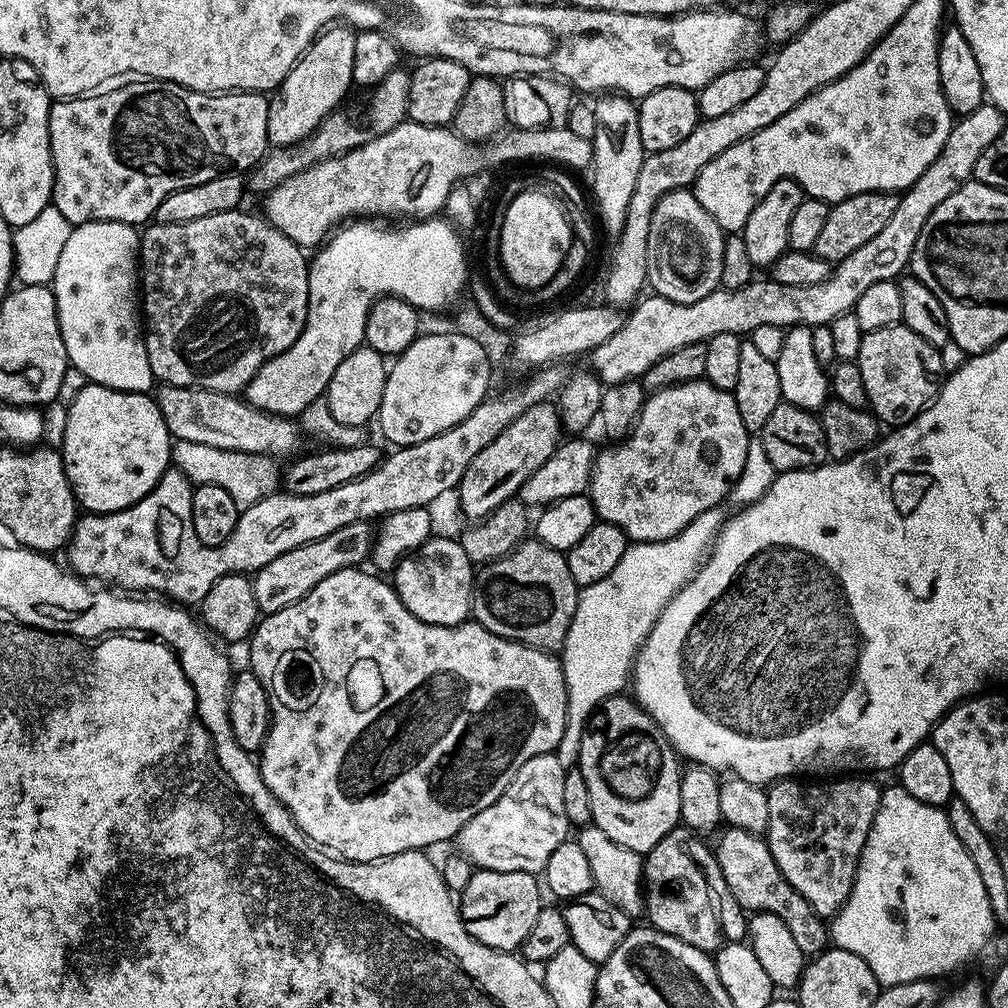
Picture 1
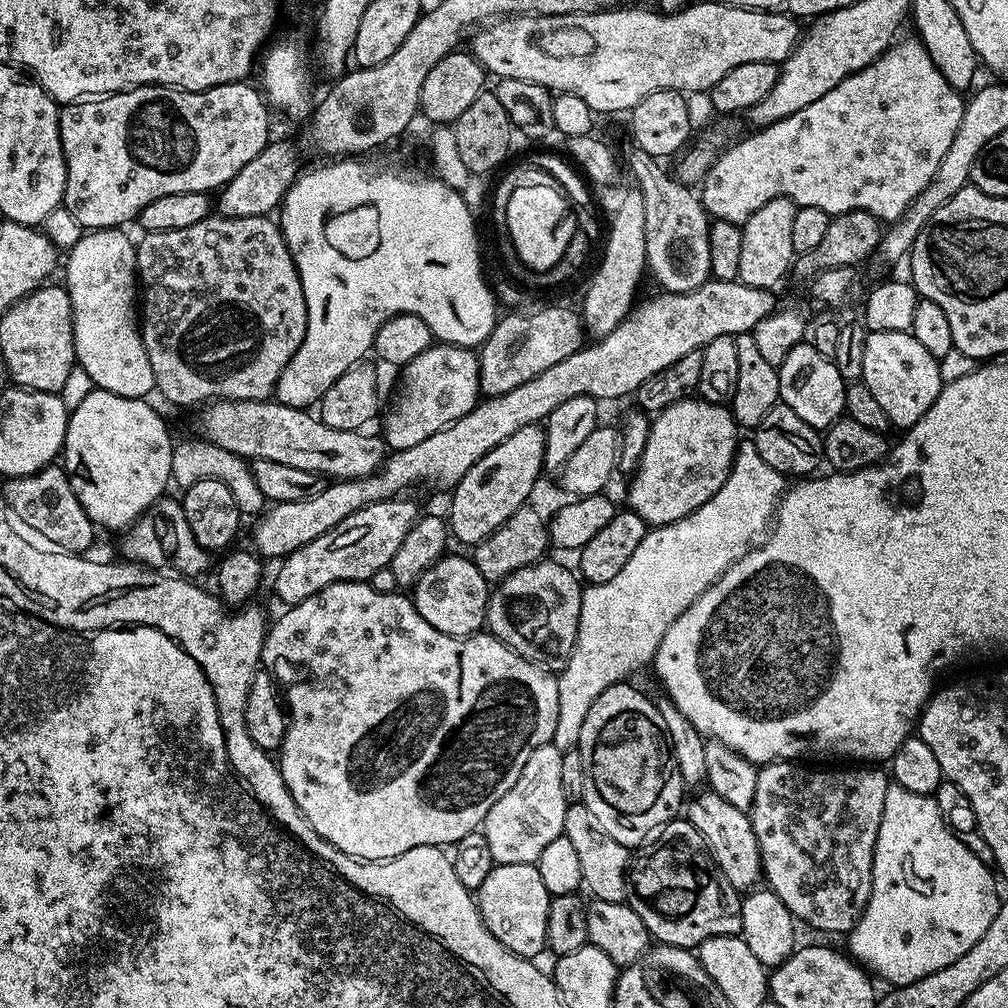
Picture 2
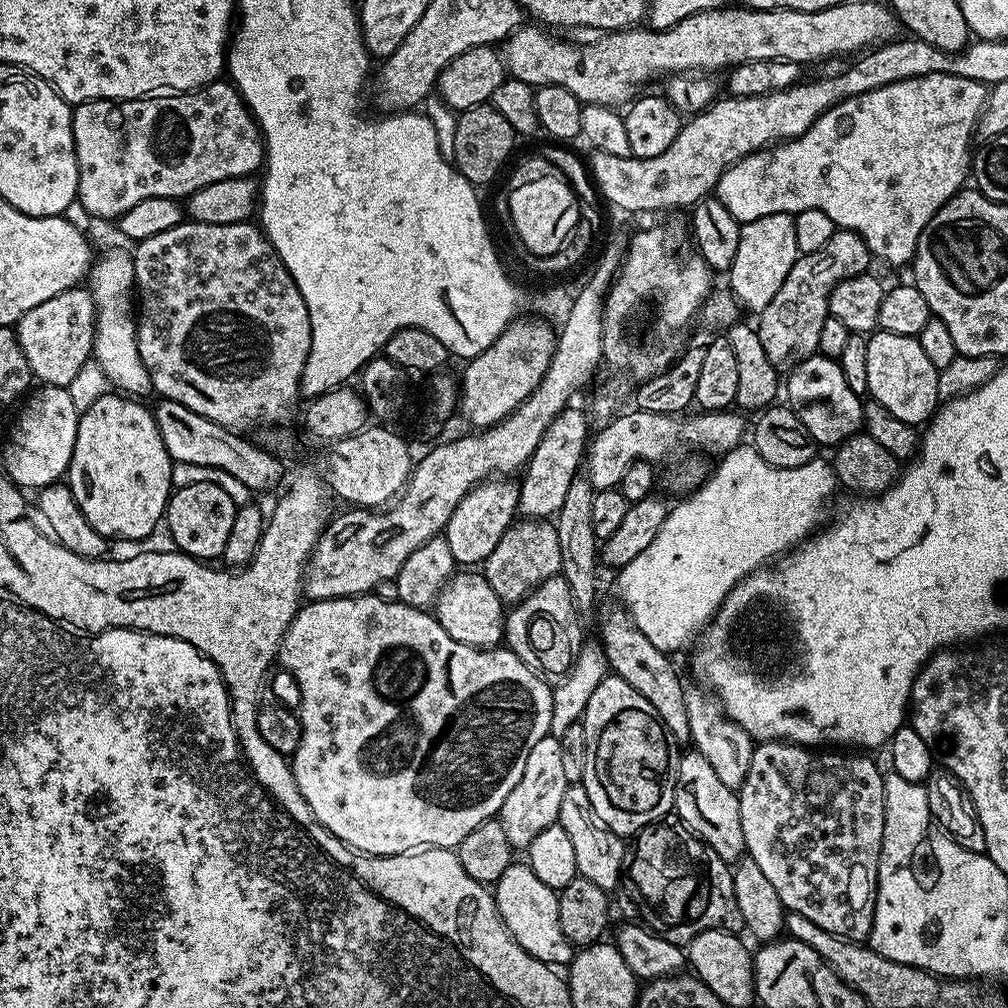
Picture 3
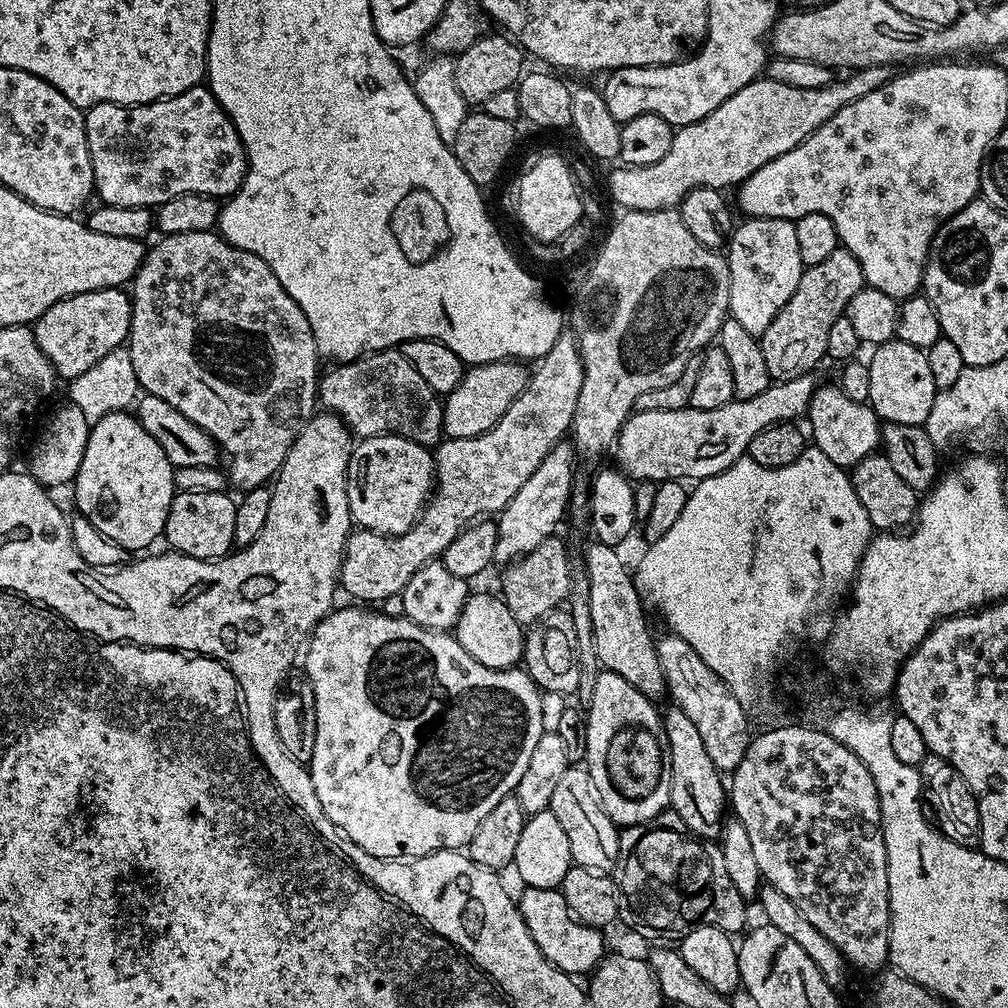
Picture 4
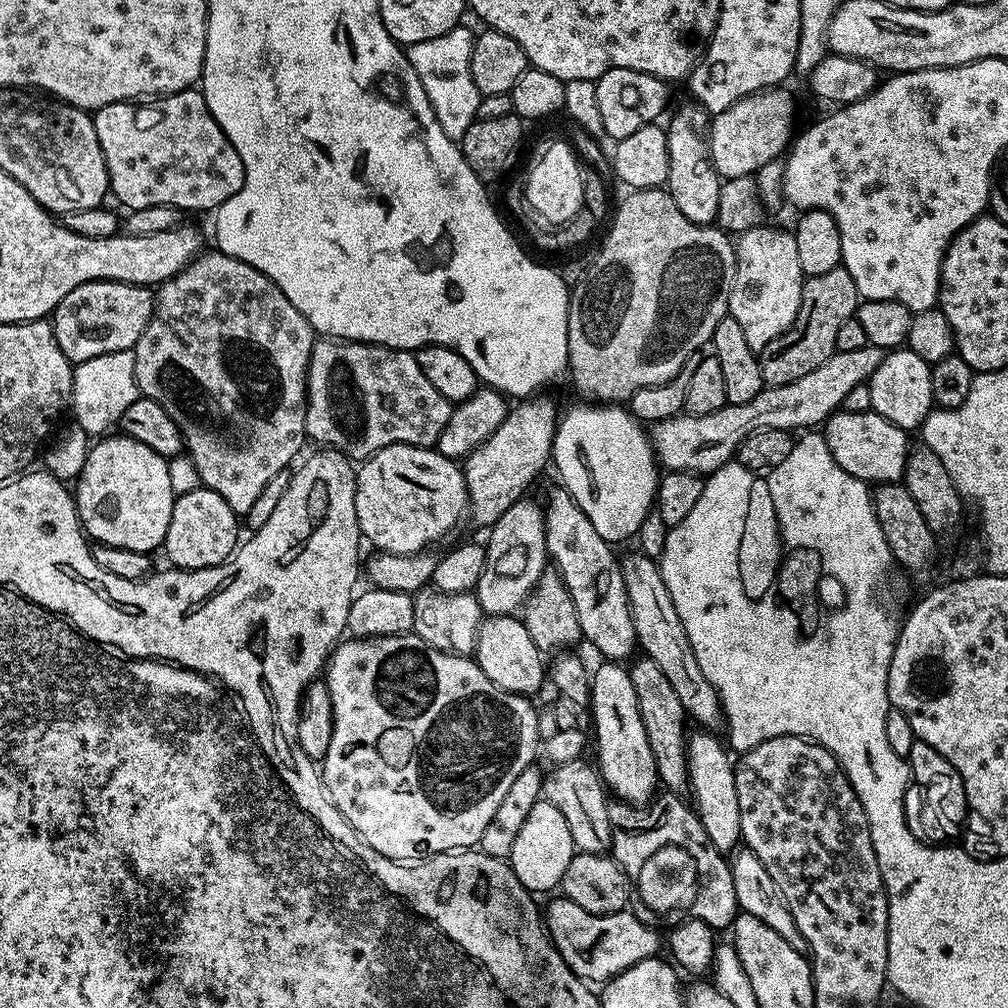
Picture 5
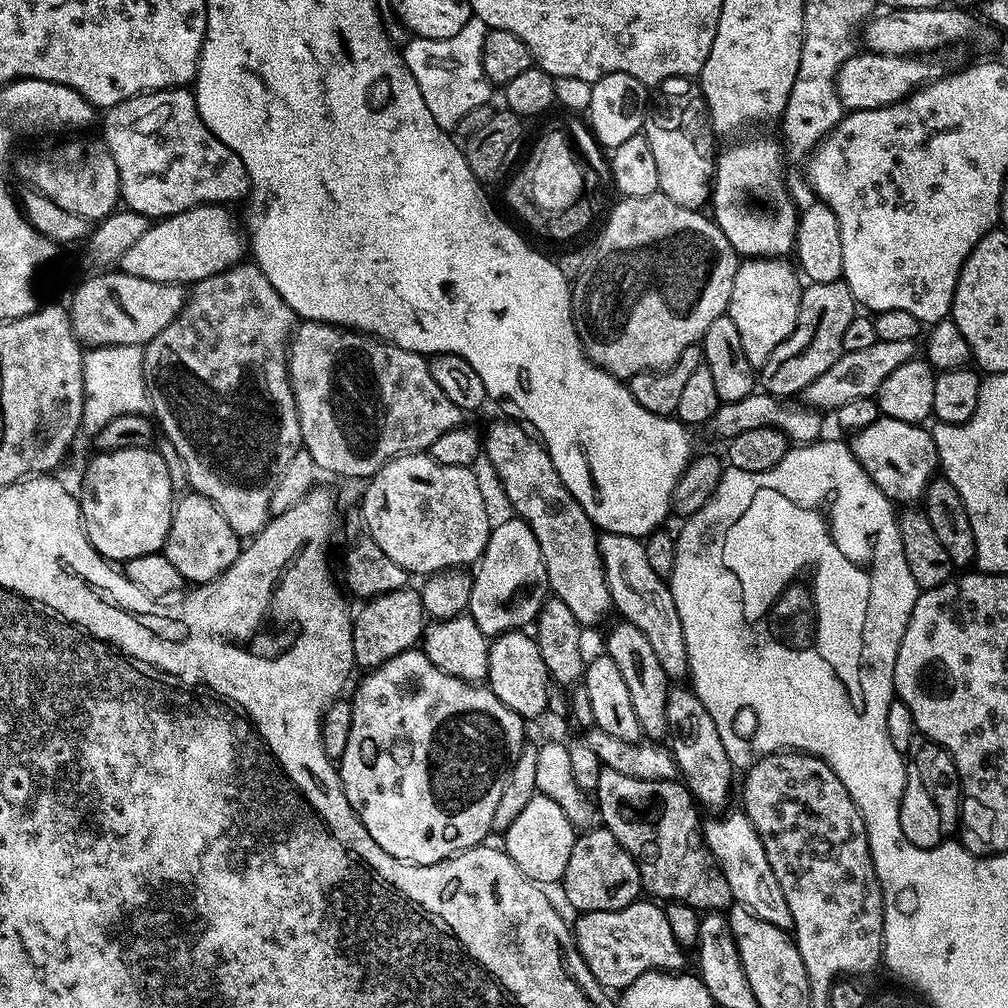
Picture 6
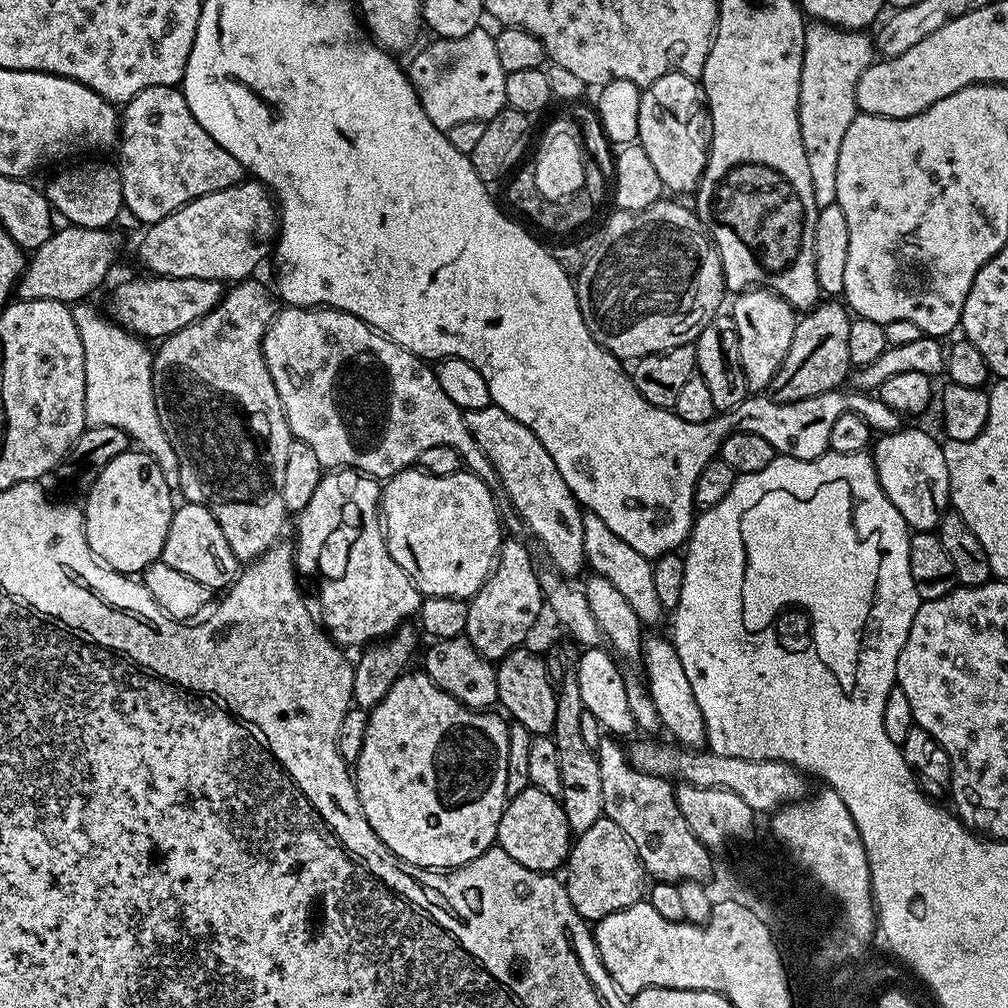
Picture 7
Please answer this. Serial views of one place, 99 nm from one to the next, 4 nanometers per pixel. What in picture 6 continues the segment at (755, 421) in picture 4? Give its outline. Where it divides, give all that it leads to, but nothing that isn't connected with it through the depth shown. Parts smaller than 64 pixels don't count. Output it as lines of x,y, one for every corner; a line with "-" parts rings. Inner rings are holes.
876,339
874,346
870,346
870,350
845,351
838,358
838,362
834,362
834,366
830,366
830,370
825,370
820,377
814,378
814,382
810,382
810,386
806,386
806,390
802,393
803,403
821,413
832,414
835,413
838,406
843,406
845,402
851,402
857,398
873,398
879,392
882,382
886,382
886,378
890,378
890,374
894,374
894,370
898,370
898,366
917,359
917,356
916,340
886,342

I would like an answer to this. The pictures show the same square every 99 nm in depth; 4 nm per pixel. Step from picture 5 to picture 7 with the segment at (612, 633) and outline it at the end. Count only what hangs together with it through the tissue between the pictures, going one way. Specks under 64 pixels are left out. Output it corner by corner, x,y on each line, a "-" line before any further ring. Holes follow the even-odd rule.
490,403
484,408
464,412
466,430
478,442
482,454
490,458
490,466
500,479
499,487
504,488
512,508
528,523
530,531
536,535
538,543
544,547
553,569
565,578
576,578
580,571
585,571
584,543
582,542
582,518
585,509
574,498
566,478
558,474
554,458
538,442
538,438
518,418
510,418
506,410

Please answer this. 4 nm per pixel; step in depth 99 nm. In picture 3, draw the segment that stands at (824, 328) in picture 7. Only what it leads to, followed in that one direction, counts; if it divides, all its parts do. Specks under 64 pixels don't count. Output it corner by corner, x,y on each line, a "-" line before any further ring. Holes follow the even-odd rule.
843,230
836,231
822,250
797,255
794,266
790,266
790,274
786,274
786,282
782,282
778,294
770,298
770,306
758,314
760,324
755,325
762,347
766,349
766,358
770,358
777,372
787,374
806,358
817,355
822,322
826,322
829,315
828,299
832,288
846,278
869,271
873,267
871,264
874,264
872,252
858,233

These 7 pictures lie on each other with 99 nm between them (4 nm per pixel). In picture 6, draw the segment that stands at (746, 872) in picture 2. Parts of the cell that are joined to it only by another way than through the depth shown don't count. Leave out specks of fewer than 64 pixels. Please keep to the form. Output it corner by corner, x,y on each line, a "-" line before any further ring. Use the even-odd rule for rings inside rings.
620,618
617,624
608,632
604,640
603,651
622,670
622,678
626,681
626,690
630,693
630,702
634,706
634,714
638,717
641,733
649,741
660,742
668,736
666,720
666,702
670,677
662,670
662,662
658,662
658,654
654,654
646,634
638,630
630,621

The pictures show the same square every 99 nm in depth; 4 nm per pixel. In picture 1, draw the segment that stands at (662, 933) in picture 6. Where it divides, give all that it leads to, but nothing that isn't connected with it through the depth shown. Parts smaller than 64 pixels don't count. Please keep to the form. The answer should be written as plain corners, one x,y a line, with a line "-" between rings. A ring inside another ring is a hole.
481,868
473,871
470,886
459,893
460,917
468,933
478,938
478,942
499,952
515,953
523,949
530,930
534,930
534,922
538,922
542,907
540,888
542,892
541,881
531,872
499,872

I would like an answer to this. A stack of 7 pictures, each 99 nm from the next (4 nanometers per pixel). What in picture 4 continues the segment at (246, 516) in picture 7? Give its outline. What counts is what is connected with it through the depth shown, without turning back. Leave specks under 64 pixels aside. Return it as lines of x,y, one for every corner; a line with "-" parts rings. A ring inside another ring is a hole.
219,231
161,235
159,239
153,248
151,245
147,249
142,266
130,281
132,321
126,347
130,354
130,362
134,362
136,383
145,393
157,395
158,398
174,406
175,410
184,414
190,422
197,424
216,441
223,455
225,457
228,455
226,472
233,489
236,487
240,488
239,490
247,490
267,485
284,465
290,446
318,408
318,371
316,372
318,353
314,334
310,330
310,322
306,314
302,314
298,302
294,302
294,298
286,294
282,282
274,278
274,270
270,270
270,266
266,266
266,262
258,258
258,254
250,254
225,240

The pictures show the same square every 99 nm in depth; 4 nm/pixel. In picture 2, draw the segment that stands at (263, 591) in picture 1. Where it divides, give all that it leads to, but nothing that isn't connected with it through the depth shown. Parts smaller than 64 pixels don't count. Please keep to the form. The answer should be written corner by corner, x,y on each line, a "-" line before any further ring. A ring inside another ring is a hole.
393,498
368,504
350,514
350,518
338,522
338,526
326,534
314,538
314,542
306,542
289,556
283,557
276,572
277,598
284,606
291,606
318,594
318,590
326,590
326,586
334,582
368,582
383,568
385,571
391,565
398,546
402,546
402,538
410,534
418,519
415,502
404,499

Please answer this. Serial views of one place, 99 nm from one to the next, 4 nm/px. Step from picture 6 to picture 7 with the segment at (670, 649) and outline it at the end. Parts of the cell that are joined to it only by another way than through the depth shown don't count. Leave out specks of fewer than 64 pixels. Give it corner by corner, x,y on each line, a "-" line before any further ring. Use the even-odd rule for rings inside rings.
585,511
582,518
582,542
587,567
592,568
591,571
595,575
607,578
625,596
634,614
638,614
641,624
651,626
658,623
663,616
665,619
666,609
662,606
662,601
658,598
656,587
654,587
653,561
638,554
634,546
622,542
622,538
618,538
618,534
614,534
614,530
610,530
610,526
606,526
602,518
598,518
598,514
590,511

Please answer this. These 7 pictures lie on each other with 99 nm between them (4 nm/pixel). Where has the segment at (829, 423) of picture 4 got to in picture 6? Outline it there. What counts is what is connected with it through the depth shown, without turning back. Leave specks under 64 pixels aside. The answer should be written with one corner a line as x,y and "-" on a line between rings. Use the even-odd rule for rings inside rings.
881,415
878,422
866,426
866,430
858,430
851,437
850,447
854,458
876,483
878,490
882,490
888,500
900,506
919,501
938,468
931,431
919,424
898,422
898,418

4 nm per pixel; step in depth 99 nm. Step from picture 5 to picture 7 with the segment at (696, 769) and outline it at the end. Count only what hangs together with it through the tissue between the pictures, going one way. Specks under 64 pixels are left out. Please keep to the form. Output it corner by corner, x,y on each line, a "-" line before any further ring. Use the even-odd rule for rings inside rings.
667,635
644,637
644,664
643,683
654,702
654,710
658,710
660,728
668,732
677,745
688,750
700,750
707,745
706,722
702,712
698,710
698,702
694,699
694,689
690,686
690,678
686,678
686,669
682,666
682,658
678,658
678,650
673,646

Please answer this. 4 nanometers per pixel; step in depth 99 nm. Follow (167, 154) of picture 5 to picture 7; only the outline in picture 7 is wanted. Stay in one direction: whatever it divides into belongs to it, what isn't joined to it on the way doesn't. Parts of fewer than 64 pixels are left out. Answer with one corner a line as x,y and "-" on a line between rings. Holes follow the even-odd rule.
154,86
123,105
118,133
120,181
124,207
144,226
158,223
192,200
226,190
245,179
244,167
190,114
179,87

